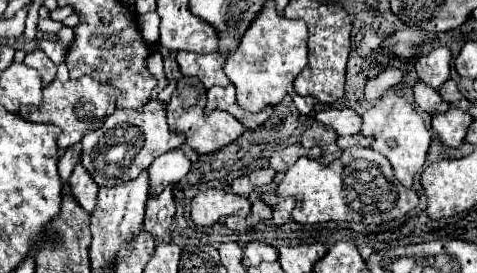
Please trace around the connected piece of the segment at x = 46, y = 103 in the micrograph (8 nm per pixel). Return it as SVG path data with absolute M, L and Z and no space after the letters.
M83 76L79 80L67 80L67 82L53 80L49 86L43 88L43 104L39 108L33 108L33 112L21 112L21 116L29 122L59 126L63 134L59 136L57 144L61 150L67 150L73 148L87 132L101 128L103 124L101 120L105 120L115 112L115 102L119 94L121 94L119 88L113 90L113 86L101 84L91 76Z

